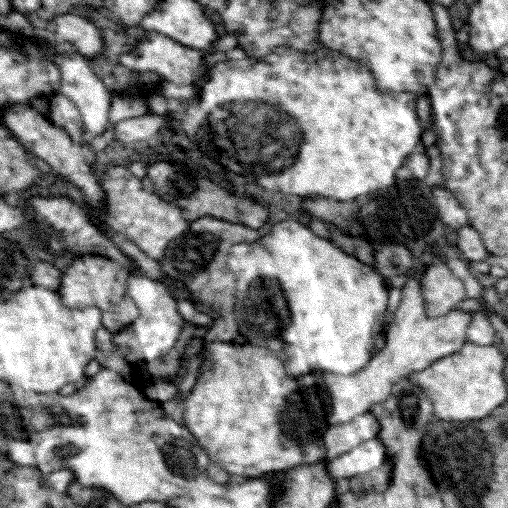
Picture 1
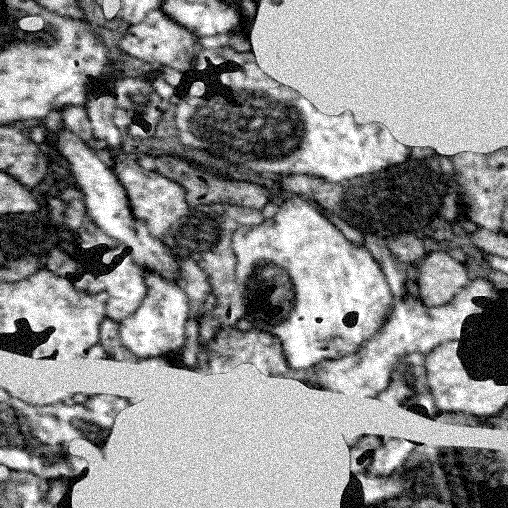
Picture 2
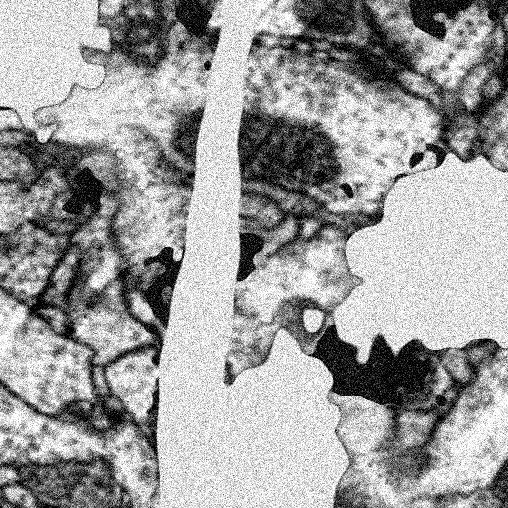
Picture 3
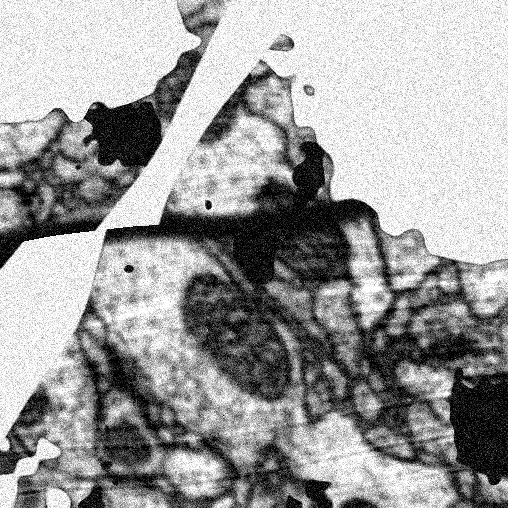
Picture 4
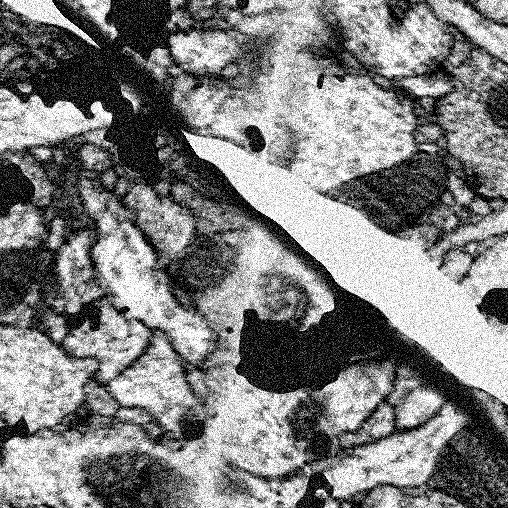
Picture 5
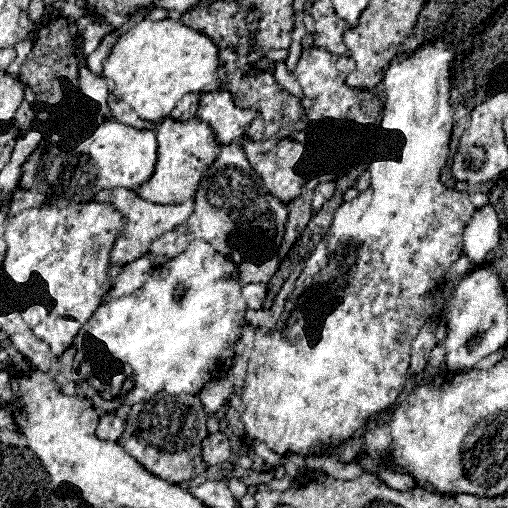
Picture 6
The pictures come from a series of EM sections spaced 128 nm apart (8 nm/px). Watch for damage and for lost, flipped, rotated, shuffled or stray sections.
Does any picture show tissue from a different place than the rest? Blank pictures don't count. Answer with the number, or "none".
none

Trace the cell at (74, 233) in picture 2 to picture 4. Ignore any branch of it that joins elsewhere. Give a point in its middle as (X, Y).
(406, 303)

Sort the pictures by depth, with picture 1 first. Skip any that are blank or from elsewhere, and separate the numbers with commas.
1, 2, 5, 4, 3, 6

